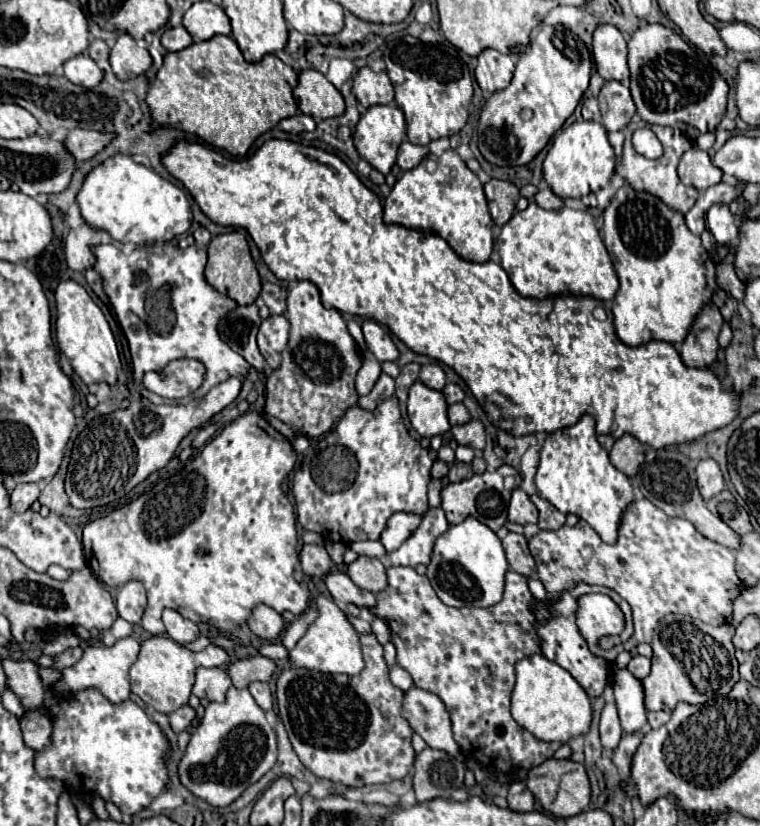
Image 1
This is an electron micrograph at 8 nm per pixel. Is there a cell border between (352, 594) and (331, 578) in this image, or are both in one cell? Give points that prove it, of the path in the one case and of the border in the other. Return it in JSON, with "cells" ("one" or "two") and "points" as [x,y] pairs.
{"cells":"one","points":[[346,595]]}

